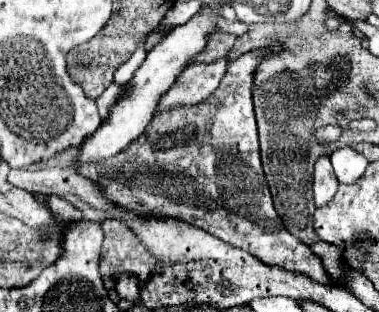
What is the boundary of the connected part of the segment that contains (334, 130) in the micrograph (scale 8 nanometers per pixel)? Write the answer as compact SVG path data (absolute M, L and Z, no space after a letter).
M324 126L324 128L320 128L318 130L318 140L320 142L324 142L324 144L330 144L330 142L334 142L334 140L338 140L338 136L342 134L342 128L340 126Z

